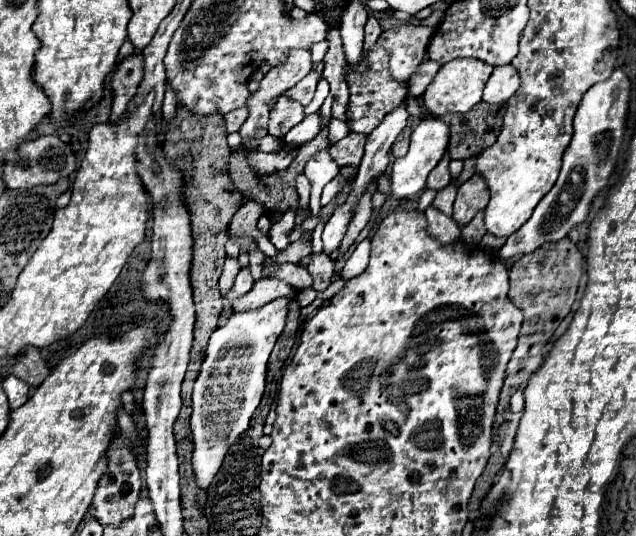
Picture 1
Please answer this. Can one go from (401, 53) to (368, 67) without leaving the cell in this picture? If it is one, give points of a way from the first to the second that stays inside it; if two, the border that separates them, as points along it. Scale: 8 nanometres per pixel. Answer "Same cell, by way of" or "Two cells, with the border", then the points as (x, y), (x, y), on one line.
Two cells, with the border (377, 42), (382, 47), (385, 47), (386, 51), (390, 52), (389, 72), (393, 75), (393, 78), (405, 83), (407, 86)

